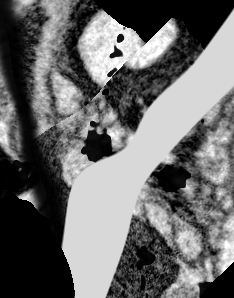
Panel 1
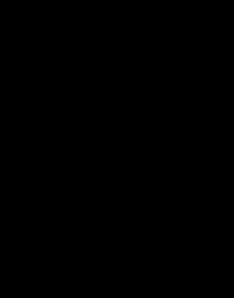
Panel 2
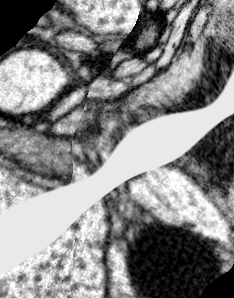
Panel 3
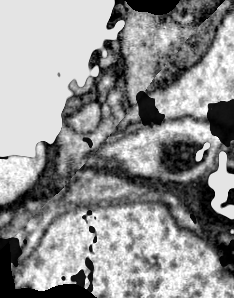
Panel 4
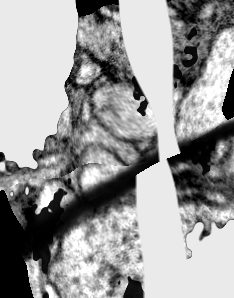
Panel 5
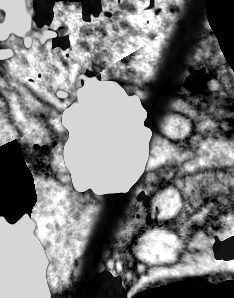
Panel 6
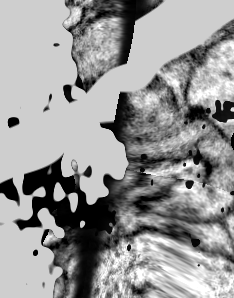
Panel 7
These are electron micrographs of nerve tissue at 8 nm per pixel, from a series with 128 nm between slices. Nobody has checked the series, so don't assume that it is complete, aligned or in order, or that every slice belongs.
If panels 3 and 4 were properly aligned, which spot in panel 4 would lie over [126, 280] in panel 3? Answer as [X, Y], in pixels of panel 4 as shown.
[208, 239]

